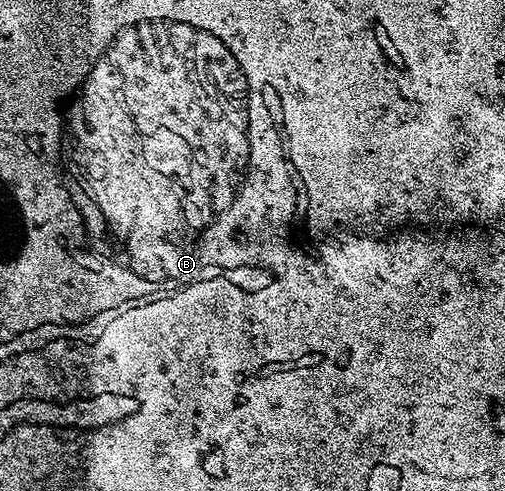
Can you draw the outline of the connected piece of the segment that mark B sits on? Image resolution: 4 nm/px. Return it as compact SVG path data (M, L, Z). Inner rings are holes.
M136 17L136 21L128 21L128 25L120 25L108 41L104 41L104 49L96 53L92 65L80 73L80 81L76 85L64 89L58 98L60 106L56 108L56 181L60 181L60 189L64 189L64 197L68 197L68 205L76 209L76 217L80 217L80 233L84 233L84 249L92 253L92 257L100 257L100 261L114 261L114 301L117 306L141 305L142 303L154 303L165 299L175 299L176 293L184 293L184 289L197 289L199 285L209 285L231 278L238 268L238 259L229 257L222 242L216 237L216 225L228 213L232 213L232 205L240 201L244 189L248 189L248 181L252 181L252 77L248 77L248 69L244 69L244 61L236 57L236 49L228 45L228 37L220 37L216 29L208 29L208 25L192 25L192 21L180 21L180 17Z

